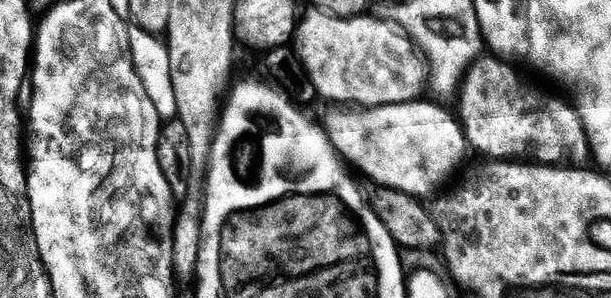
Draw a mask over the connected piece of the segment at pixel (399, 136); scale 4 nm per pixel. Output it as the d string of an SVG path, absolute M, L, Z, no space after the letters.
M389 104L379 108L334 110L324 119L326 136L347 165L359 168L375 185L427 198L458 167L468 153L466 133L457 119L434 104Z

